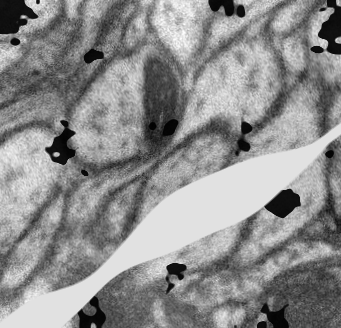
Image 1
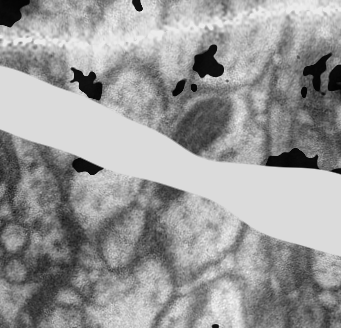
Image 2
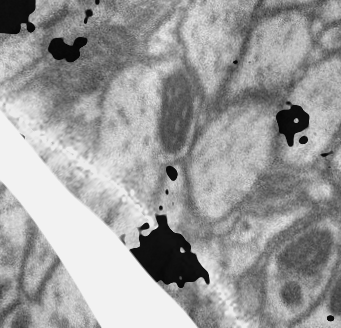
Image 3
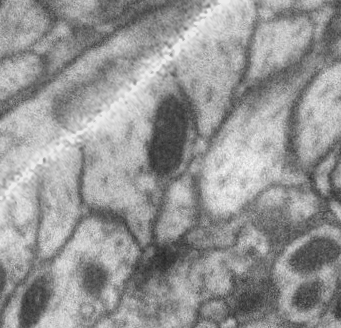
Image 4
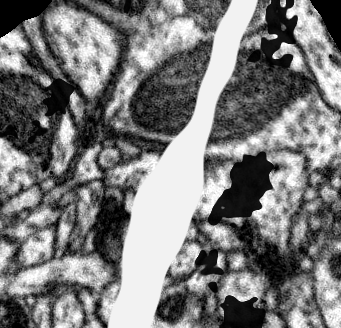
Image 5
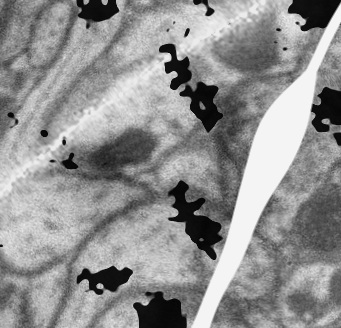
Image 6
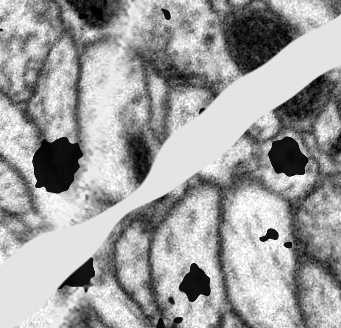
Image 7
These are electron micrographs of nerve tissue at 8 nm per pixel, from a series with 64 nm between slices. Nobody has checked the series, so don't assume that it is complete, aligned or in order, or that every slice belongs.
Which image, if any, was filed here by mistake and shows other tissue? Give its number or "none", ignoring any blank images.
5

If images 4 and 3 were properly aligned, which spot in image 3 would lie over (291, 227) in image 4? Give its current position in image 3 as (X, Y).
(290, 216)

